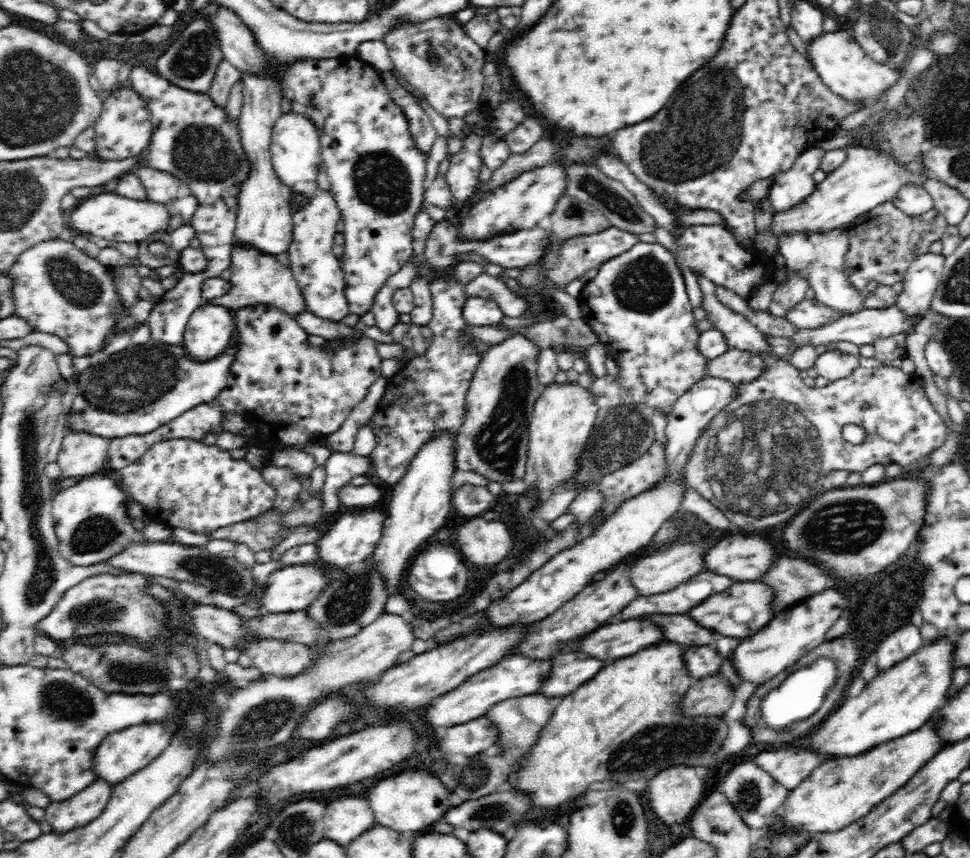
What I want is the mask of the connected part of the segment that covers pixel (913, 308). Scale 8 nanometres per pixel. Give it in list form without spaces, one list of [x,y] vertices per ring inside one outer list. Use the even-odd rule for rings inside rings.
[[[927,252],[909,264],[902,280],[903,291],[895,302],[907,316],[922,318],[928,314],[945,267],[945,258],[942,253]]]

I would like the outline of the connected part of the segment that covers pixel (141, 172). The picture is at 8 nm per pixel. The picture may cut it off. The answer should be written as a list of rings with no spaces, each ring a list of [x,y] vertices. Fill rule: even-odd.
[[[140,166],[134,170],[134,173],[142,181],[148,201],[168,204],[177,198],[182,184],[177,176],[152,167]]]

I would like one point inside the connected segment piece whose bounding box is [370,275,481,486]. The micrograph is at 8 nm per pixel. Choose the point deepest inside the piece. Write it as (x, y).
(428, 392)

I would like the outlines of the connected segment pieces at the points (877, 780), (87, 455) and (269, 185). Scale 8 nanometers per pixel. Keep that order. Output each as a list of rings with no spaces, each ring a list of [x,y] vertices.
[[[928,721],[924,727],[870,749],[861,755],[828,759],[815,768],[810,776],[805,778],[796,788],[789,790],[787,799],[780,809],[783,813],[783,824],[787,826],[787,830],[803,828],[811,834],[842,830],[844,826],[866,816],[878,802],[882,802],[884,798],[894,794],[894,790],[898,790],[898,787],[904,786],[912,778],[912,774],[916,774],[926,764],[926,761],[938,755],[938,752],[944,748],[945,746],[940,743],[940,739],[936,737],[936,733],[929,726]]]
[[[68,431],[56,460],[61,472],[60,478],[94,475],[109,460],[108,448],[109,440],[100,436]]]
[[[246,73],[242,76],[244,87],[244,108],[242,108],[242,114],[239,116],[237,122],[238,137],[240,137],[240,143],[242,143],[242,149],[248,157],[248,176],[240,182],[240,190],[238,190],[238,196],[236,198],[236,228],[234,230],[235,240],[242,245],[250,245],[254,249],[261,250],[266,254],[282,254],[286,252],[292,244],[294,244],[293,236],[293,209],[289,206],[290,191],[286,185],[282,185],[272,169],[272,163],[270,160],[270,142],[272,138],[272,130],[278,117],[282,115],[280,110],[282,106],[283,94],[281,94],[280,87],[274,79],[270,77],[266,78],[262,73]]]

